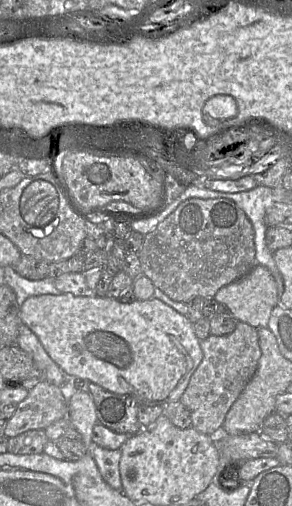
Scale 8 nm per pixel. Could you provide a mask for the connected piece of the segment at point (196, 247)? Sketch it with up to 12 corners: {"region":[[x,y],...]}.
{"region":[[226,198],[185,200],[144,235],[142,274],[185,303],[257,265]]}

